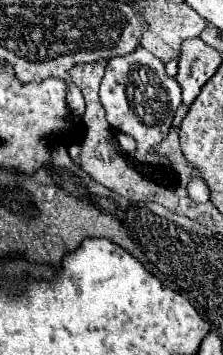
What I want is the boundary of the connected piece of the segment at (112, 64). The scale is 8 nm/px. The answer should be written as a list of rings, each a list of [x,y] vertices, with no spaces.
[[[138,47],[134,53],[110,59],[106,65],[106,75],[100,83],[100,103],[106,111],[110,127],[136,139],[138,149],[133,157],[138,162],[156,163],[162,167],[168,165],[168,159],[158,157],[153,149],[168,135],[174,111],[182,105],[182,99],[176,79],[168,77],[166,65],[158,57],[148,53],[144,47]]]

